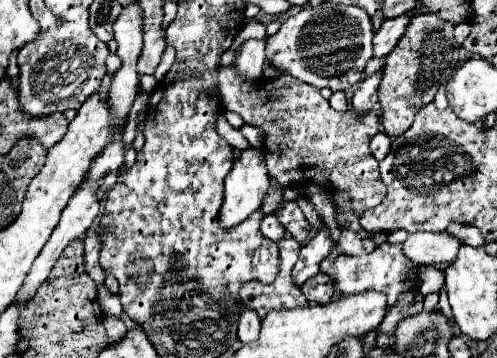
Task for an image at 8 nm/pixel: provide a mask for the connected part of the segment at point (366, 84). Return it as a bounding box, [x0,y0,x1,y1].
[352,73,382,113]

